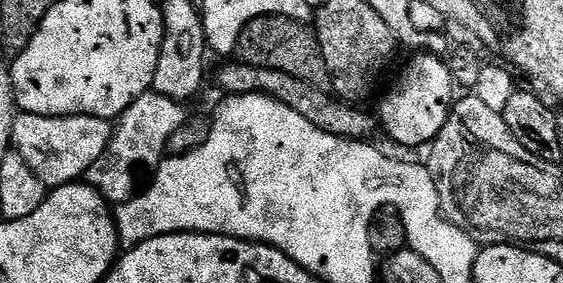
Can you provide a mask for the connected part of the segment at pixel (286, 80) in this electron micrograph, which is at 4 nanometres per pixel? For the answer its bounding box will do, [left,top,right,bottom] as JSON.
[217,61,377,140]

